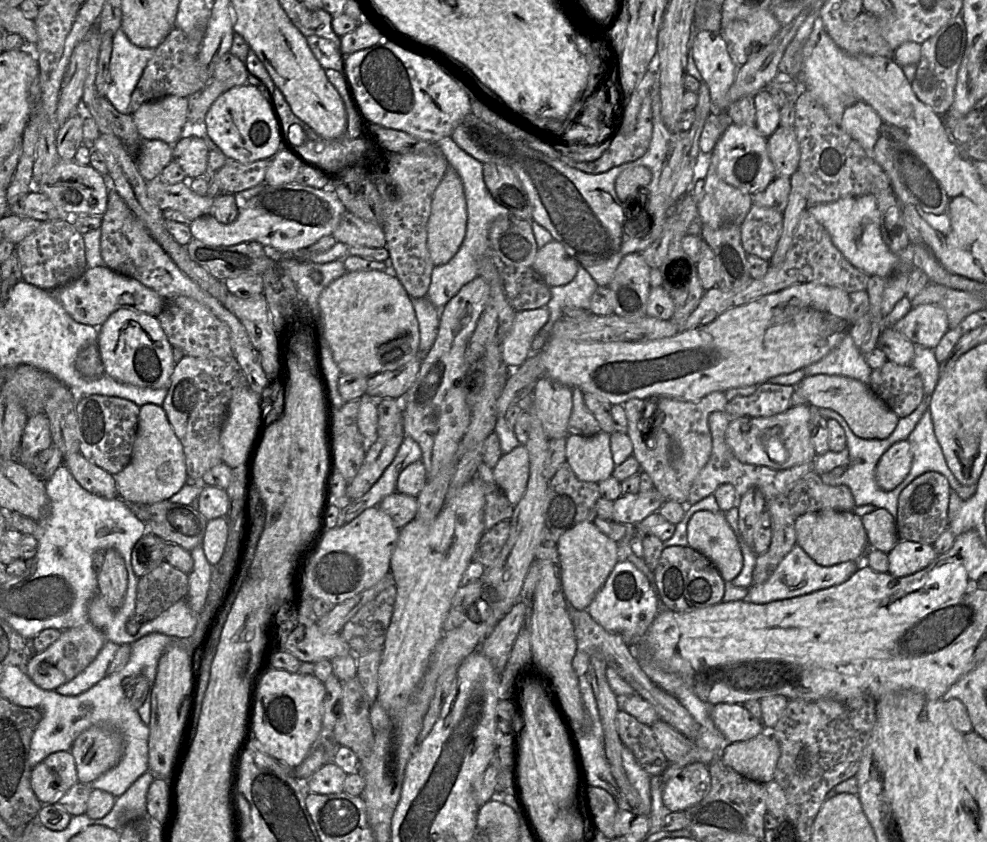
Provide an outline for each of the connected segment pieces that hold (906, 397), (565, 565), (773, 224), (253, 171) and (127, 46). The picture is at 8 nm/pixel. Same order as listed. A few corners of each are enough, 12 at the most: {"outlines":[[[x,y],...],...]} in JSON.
{"outlines":[[[890,360],[868,386],[899,418],[924,394],[912,365]],[[581,522],[556,544],[569,607],[586,610],[622,558]],[[753,204],[740,227],[746,253],[770,261],[783,213]],[[269,157],[228,160],[215,173],[220,191],[236,194],[264,182]],[[113,36],[106,97],[129,113],[132,92],[154,52]]]}

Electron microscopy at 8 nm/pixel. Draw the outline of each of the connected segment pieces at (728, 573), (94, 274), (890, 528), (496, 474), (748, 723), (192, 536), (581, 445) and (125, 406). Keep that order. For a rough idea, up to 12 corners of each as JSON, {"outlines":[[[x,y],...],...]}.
{"outlines":[[[699,511],[688,546],[725,582],[743,567],[738,536],[723,512]],[[106,266],[50,292],[100,327],[122,308],[157,317],[165,298]],[[877,508],[861,518],[870,549],[888,554],[900,541],[895,518]],[[520,444],[492,469],[514,506],[529,479],[529,455]],[[742,704],[712,705],[711,718],[728,743],[767,732]],[[124,501],[148,532],[191,552],[207,520],[190,505]],[[610,434],[568,435],[566,463],[584,482],[612,477]],[[76,403],[79,452],[115,475],[131,459],[140,407]]]}

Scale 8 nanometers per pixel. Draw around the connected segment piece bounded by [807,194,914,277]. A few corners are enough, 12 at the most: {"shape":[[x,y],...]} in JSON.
{"shape":[[872,194],[808,205],[833,244],[869,276],[901,256],[881,234]]}

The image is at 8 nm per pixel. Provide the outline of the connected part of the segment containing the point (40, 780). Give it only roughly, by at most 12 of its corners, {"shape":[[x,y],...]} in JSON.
{"shape":[[57,751],[31,769],[42,804],[78,782],[71,751]]}

